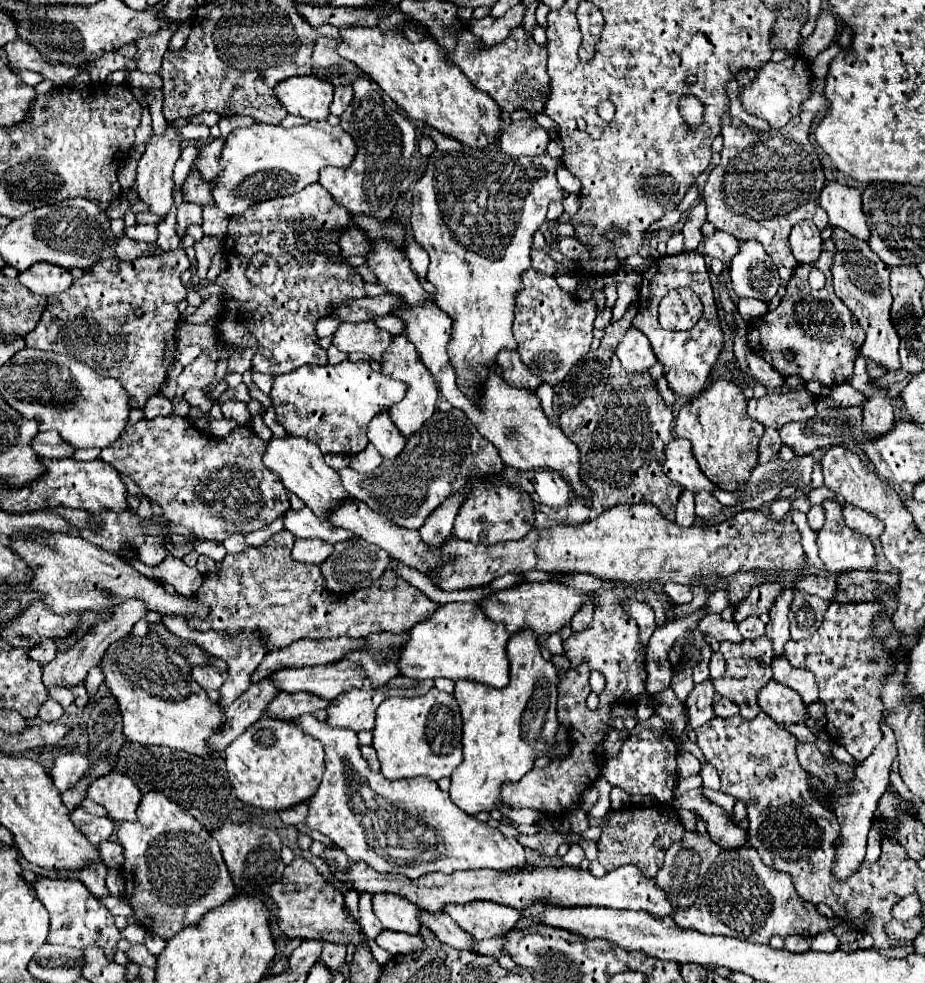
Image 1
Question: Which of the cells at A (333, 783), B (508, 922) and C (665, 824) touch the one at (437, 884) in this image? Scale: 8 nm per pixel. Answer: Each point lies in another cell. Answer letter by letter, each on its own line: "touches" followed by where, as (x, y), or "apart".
A: touches (424, 873)
B: touches (481, 900)
C: touches (633, 865)

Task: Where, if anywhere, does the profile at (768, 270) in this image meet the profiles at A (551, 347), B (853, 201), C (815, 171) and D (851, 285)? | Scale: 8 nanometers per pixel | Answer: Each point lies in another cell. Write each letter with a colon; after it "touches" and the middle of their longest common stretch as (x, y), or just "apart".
A: apart
B: apart
C: touches (767, 253)
D: apart

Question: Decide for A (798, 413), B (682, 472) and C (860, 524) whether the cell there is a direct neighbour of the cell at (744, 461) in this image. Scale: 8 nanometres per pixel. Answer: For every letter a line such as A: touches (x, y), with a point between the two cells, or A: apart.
A: touches (752, 417)
B: touches (697, 460)
C: apart

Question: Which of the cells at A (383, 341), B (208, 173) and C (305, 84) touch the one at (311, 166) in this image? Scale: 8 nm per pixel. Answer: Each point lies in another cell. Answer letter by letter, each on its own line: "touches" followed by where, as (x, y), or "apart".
A: apart
B: touches (219, 163)
C: touches (317, 120)

